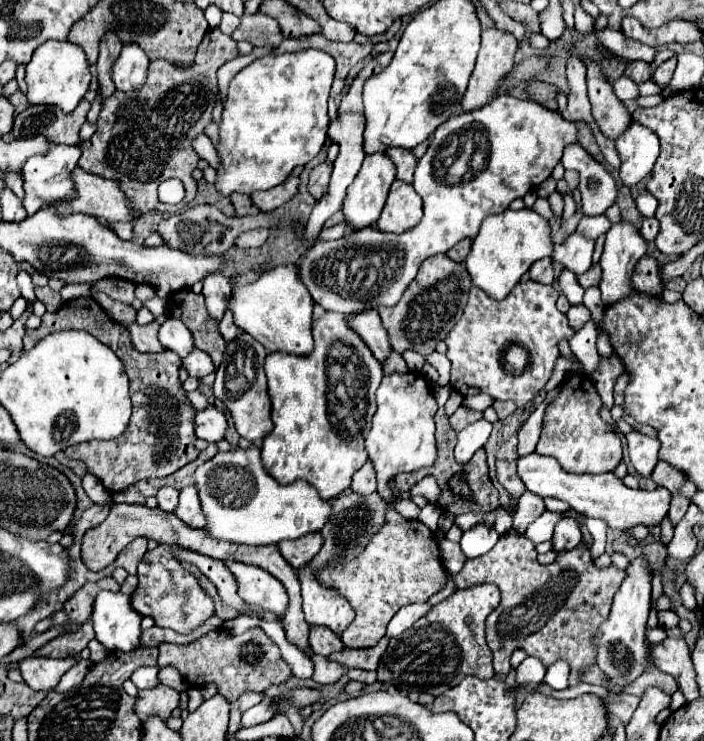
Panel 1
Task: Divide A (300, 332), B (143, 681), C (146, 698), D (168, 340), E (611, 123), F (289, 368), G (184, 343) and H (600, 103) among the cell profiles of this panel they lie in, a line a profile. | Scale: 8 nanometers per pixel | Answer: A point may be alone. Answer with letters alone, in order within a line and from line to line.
A
B
C
D G
E H
F

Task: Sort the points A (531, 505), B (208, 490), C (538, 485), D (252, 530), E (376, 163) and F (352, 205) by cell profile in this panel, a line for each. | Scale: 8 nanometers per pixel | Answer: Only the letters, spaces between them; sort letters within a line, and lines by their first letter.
A
B D
C
E F

